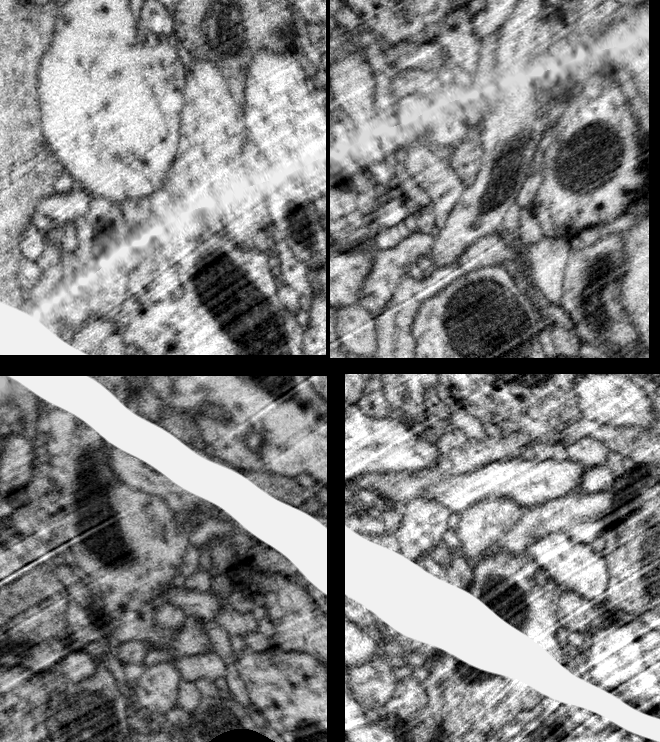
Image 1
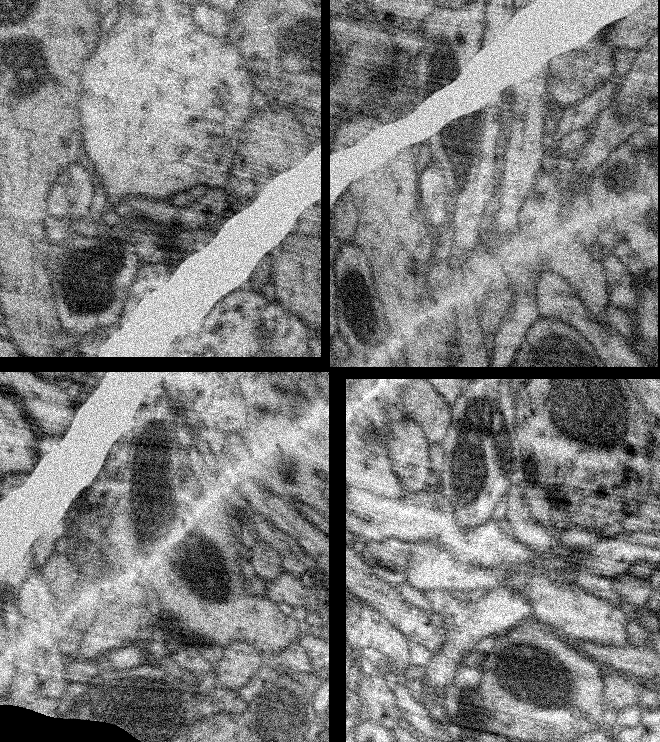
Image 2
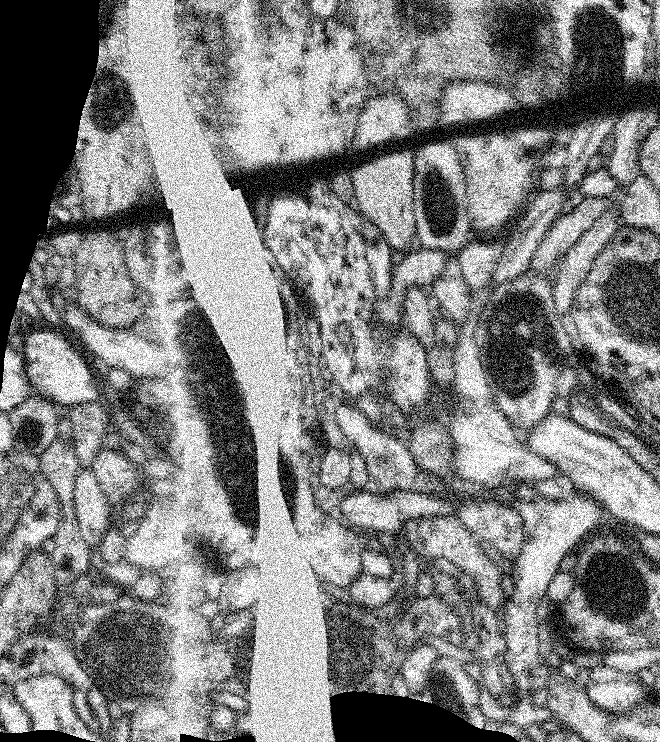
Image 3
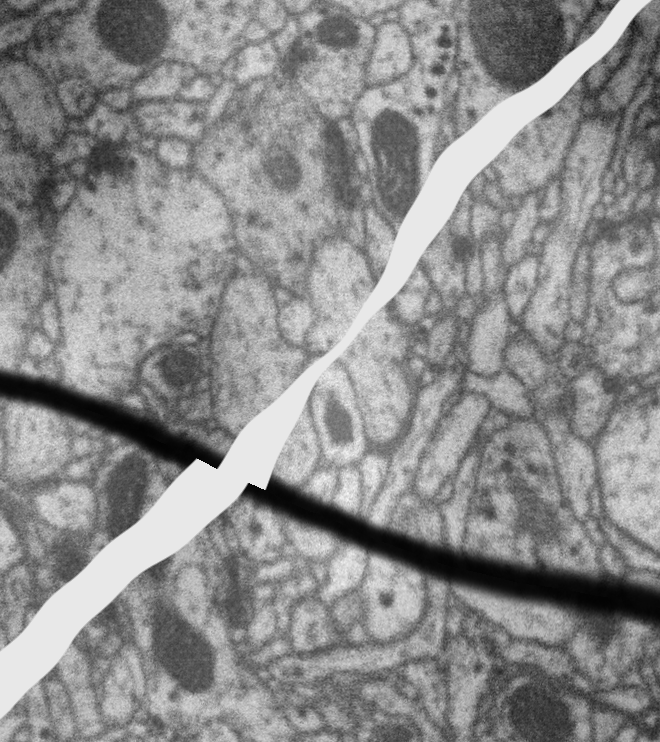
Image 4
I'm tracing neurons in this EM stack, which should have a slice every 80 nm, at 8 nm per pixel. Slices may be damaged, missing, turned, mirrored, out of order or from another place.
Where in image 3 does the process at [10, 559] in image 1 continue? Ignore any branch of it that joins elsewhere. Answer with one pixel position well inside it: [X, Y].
[120, 476]

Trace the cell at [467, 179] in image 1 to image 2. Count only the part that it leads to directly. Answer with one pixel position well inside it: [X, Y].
[541, 210]

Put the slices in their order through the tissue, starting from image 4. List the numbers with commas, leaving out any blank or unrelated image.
4, 3, 2, 1

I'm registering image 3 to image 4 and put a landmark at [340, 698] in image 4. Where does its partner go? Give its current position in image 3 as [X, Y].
[411, 541]

